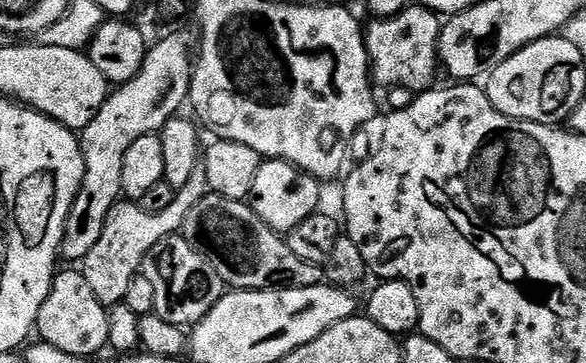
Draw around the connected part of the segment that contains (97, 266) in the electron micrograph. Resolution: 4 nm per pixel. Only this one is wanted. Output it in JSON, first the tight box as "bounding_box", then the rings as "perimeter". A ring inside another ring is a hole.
{"bounding_box":[82,163,209,307],"perimeter":[[[202,163],[194,167],[190,183],[176,190],[174,203],[170,203],[170,207],[165,207],[162,211],[142,211],[139,203],[127,199],[121,199],[114,207],[110,207],[110,215],[106,215],[106,227],[102,227],[102,236],[82,262],[86,283],[90,283],[94,295],[98,295],[103,305],[111,307],[123,302],[130,283],[141,276],[144,260],[146,255],[150,255],[154,243],[162,243],[162,239],[179,234],[194,203],[198,203],[198,199],[205,197],[209,191],[206,167]]]}

